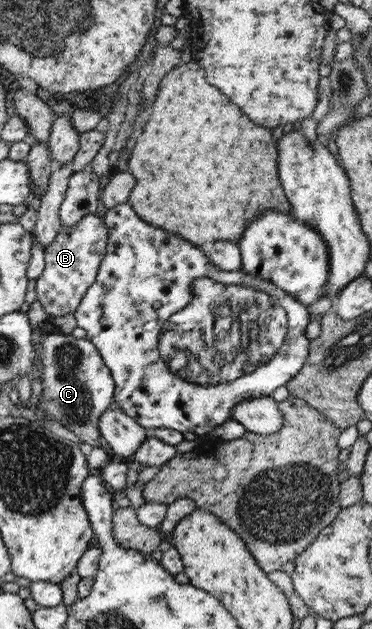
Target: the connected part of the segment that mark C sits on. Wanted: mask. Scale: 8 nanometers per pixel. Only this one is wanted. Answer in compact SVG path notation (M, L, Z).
M56 331L49 335L42 335L40 339L40 351L35 351L35 358L41 362L41 392L37 397L37 409L31 410L49 421L56 421L63 428L72 432L78 439L78 444L97 447L100 433L98 431L98 419L101 413L112 405L113 379L109 370L103 365L103 360L95 346L85 338L73 338L69 334L61 334Z

